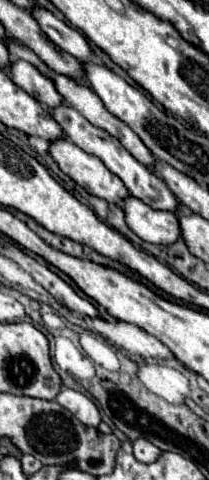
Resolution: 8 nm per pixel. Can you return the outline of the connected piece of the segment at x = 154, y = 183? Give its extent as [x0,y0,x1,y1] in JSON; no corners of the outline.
[51,104,181,214]

